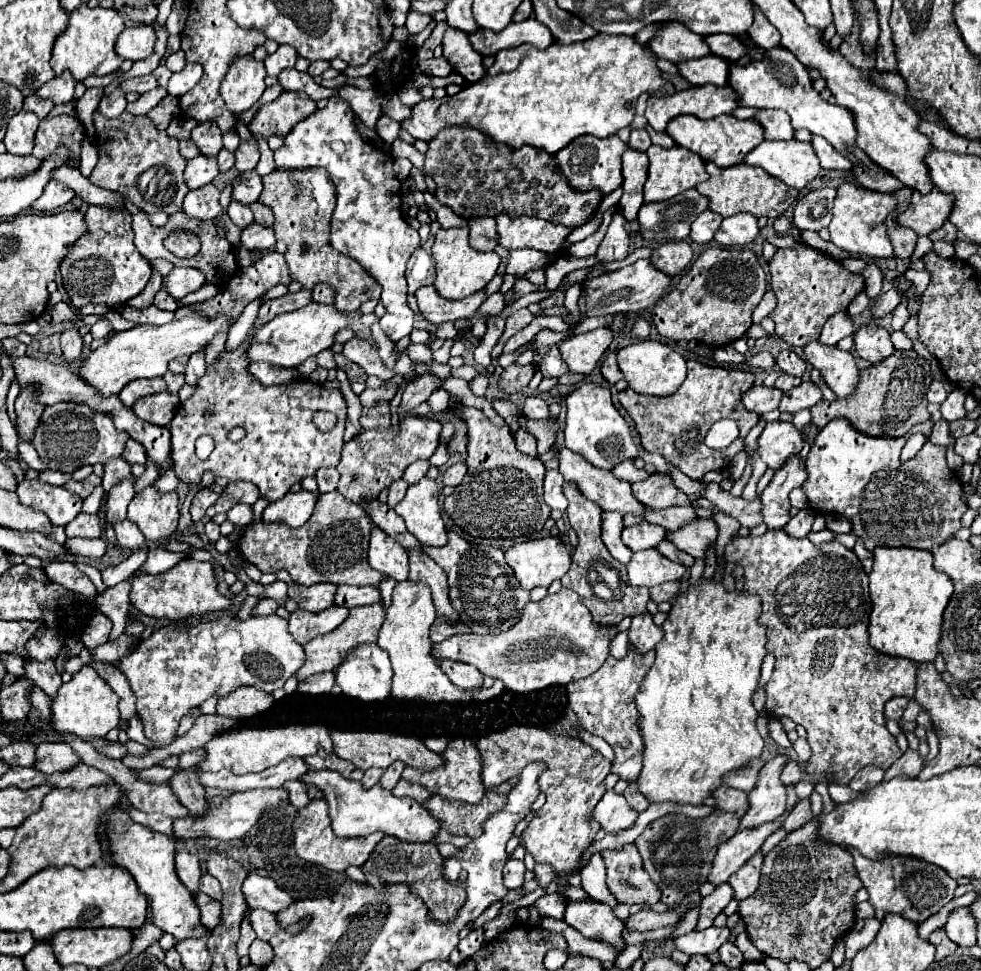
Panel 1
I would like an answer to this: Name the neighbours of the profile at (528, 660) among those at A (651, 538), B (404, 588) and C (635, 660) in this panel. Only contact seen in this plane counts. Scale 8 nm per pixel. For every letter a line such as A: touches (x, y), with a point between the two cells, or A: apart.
A: apart
B: touches (431, 655)
C: touches (590, 674)

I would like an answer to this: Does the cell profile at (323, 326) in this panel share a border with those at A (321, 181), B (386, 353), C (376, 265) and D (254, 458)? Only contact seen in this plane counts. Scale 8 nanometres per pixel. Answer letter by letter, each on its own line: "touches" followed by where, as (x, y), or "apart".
A: touches (340, 310)
B: apart
C: apart
D: touches (268, 322)

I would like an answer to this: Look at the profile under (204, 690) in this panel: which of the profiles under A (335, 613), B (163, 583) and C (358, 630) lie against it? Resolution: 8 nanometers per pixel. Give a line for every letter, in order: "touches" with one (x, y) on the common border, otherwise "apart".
A: touches (293, 636)
B: touches (220, 613)
C: touches (303, 661)

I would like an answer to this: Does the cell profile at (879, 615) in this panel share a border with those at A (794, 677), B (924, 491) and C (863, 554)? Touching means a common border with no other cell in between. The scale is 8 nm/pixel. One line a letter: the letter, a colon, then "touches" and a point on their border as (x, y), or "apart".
A: touches (867, 631)
B: touches (902, 546)
C: touches (872, 562)

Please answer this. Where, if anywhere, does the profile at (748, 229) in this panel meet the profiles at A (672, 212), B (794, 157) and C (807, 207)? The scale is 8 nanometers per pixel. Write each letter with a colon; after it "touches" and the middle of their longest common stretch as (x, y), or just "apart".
A: apart
B: apart
C: apart

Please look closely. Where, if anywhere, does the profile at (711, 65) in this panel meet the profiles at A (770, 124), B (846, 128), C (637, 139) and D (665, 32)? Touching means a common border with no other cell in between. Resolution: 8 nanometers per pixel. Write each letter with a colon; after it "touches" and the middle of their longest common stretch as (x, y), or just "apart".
A: apart
B: touches (726, 72)
C: apart
D: touches (693, 58)

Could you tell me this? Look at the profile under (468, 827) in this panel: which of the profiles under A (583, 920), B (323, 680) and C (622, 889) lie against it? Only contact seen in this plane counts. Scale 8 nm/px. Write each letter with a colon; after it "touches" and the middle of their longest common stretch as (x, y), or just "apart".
A: apart
B: apart
C: apart

